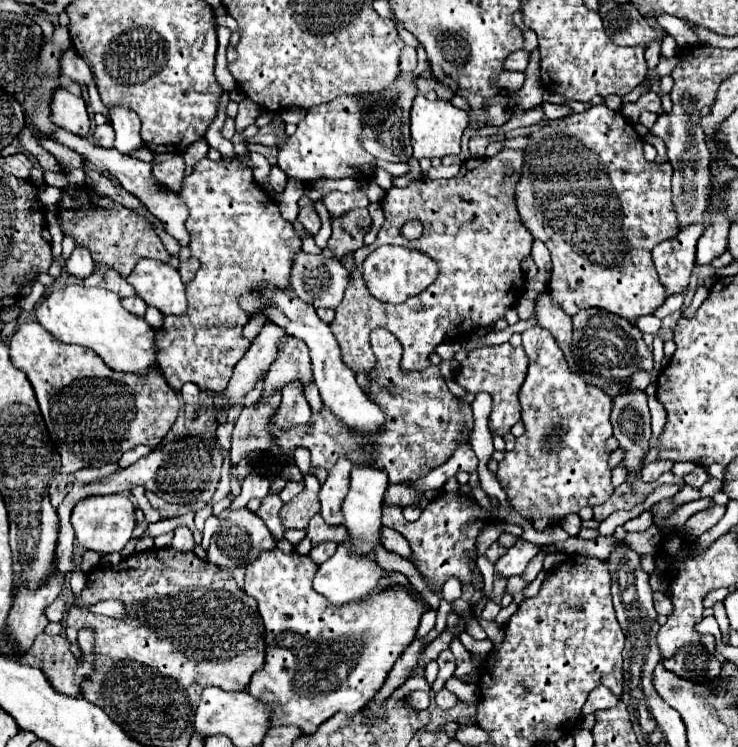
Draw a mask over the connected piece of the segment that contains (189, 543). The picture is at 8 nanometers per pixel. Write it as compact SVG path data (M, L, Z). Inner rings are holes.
M178 527L176 531L174 531L174 539L172 539L172 543L170 543L174 549L178 549L178 551L184 551L184 553L192 553L194 551L194 539L192 539L192 531L190 529L186 529L186 527Z

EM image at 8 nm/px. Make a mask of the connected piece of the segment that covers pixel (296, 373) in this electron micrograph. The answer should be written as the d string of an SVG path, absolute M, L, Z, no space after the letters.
M290 337L280 343L280 353L278 359L270 365L270 371L264 379L264 389L262 389L262 399L282 393L282 389L298 381L302 389L312 381L312 359L308 355L308 347L304 347L304 341Z

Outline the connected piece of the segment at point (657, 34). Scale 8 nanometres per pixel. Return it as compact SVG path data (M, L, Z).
M600 3L600 17L604 21L604 29L612 43L630 45L630 47L650 47L654 39L662 39L666 35L664 29L654 29L648 21L632 7L632 3Z

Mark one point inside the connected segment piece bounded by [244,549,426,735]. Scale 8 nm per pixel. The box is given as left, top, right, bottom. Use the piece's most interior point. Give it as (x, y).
(320, 659)

